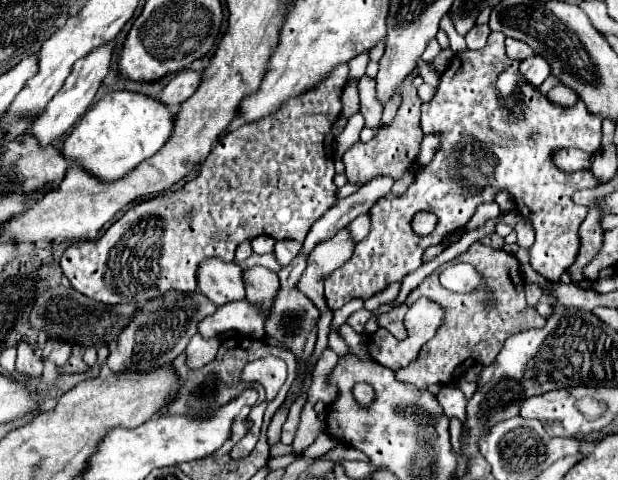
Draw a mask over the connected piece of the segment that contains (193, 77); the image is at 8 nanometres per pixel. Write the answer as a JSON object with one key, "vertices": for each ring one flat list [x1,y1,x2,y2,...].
{"vertices":[[191,69,177,73,177,75,167,83,167,87,163,89,163,93,161,93,159,99,161,99,165,105,169,105,169,107,181,105,185,99,189,99,189,97,197,91,197,87,201,85,201,77,203,77,203,73,191,71]]}

